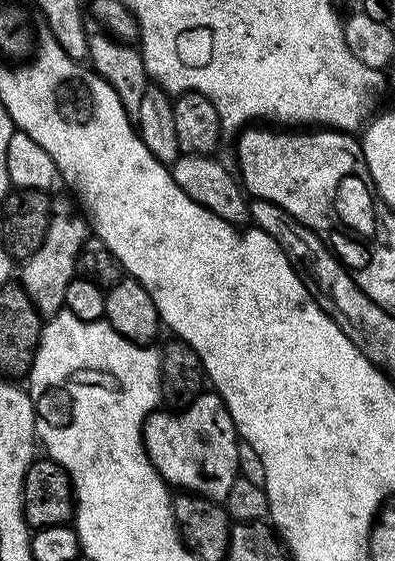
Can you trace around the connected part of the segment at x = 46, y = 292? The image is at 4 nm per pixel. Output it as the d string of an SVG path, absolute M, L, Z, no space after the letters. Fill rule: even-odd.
M55 197L50 203L50 223L44 244L36 248L32 257L21 263L20 281L32 304L43 316L53 316L64 307L64 288L76 277L78 254L88 237L88 222L83 211L73 201ZM78 210L79 211L78 211ZM87 230L87 231L86 231Z

